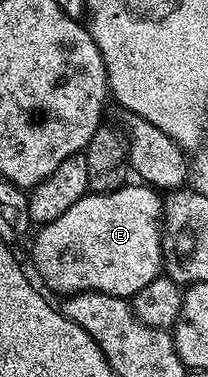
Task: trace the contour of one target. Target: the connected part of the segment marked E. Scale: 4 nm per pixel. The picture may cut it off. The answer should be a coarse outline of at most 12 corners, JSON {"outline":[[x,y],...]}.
{"outline":[[85,193],[32,241],[59,295],[161,276],[162,197]]}

